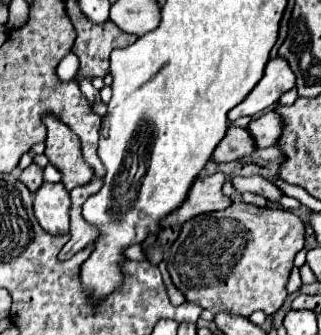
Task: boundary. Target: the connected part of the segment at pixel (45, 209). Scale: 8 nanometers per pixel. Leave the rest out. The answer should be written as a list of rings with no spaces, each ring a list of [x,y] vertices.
[[[43,183],[41,189],[35,191],[35,217],[51,235],[69,233],[69,207],[69,191],[61,183]]]

